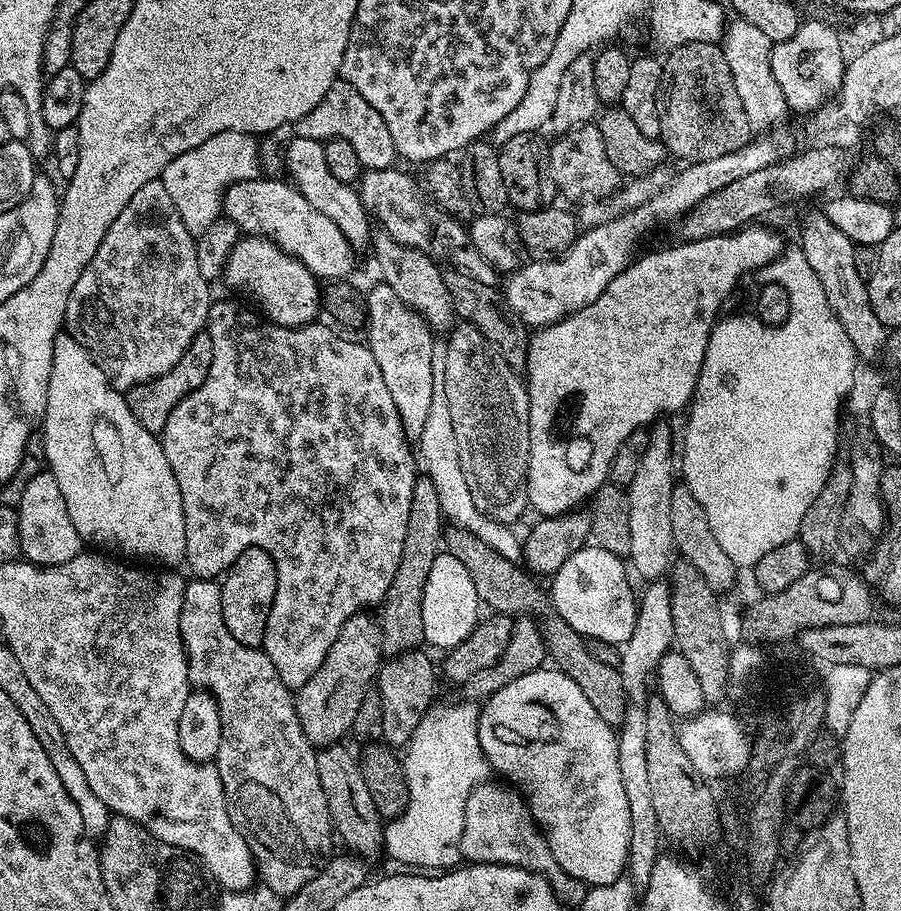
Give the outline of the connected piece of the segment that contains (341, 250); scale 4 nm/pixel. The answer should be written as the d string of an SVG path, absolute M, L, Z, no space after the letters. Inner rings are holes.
M261 178L231 184L224 191L222 212L241 233L252 238L272 240L283 252L301 260L317 278L335 282L351 277L357 253L346 242L346 234L334 226L326 214L314 210L310 202L287 179Z

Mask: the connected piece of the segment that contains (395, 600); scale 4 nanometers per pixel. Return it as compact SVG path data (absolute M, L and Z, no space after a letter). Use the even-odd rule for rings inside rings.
M423 474L414 482L414 496L410 498L410 518L406 522L406 542L402 542L402 558L398 571L390 581L390 590L378 612L380 647L385 657L399 656L402 652L419 649L424 644L422 634L422 594L426 591L426 578L434 566L434 558L442 550L446 517L442 502L438 502L438 490L434 482ZM381 611L381 612L380 612Z

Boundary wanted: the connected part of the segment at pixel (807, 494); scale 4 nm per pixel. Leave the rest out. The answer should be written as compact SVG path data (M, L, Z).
M801 259L798 266L788 272L792 280L800 280L797 288L788 288L790 298L790 314L786 322L777 324L764 324L755 314L748 316L728 316L717 319L715 326L706 346L706 354L702 362L702 370L698 374L696 392L692 396L692 402L687 409L688 425L684 428L684 449L678 452L678 468L682 473L682 483L698 498L702 510L706 510L706 518L710 522L710 530L714 530L714 538L718 538L718 546L726 552L730 562L734 562L737 569L751 569L762 558L762 554L770 554L782 542L790 542L797 539L799 524L807 507L814 502L818 495L821 483L827 479L834 463L836 455L836 431L840 428L840 403L848 396L848 391L852 388L852 383L856 380L856 364L858 357L854 346L850 346L850 340L846 332L842 330L842 324L830 310L826 302L826 290L822 290L822 282L818 282L818 274L810 270L810 262Z

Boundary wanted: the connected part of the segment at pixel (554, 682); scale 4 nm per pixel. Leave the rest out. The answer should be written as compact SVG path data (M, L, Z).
M545 666L531 672L522 674L522 678L514 678L510 686L502 686L483 701L480 710L480 721L478 722L478 738L482 742L484 756L488 759L488 767L493 773L501 772L503 779L511 787L515 788L524 797L524 803L532 812L532 819L536 821L536 827L543 832L546 842L550 846L550 854L554 854L554 862L566 870L576 880L581 880L585 886L595 886L598 884L609 884L621 879L625 875L628 863L628 851L630 850L631 820L629 803L626 802L625 787L622 786L621 771L618 770L618 744L617 733L614 728L602 720L598 711L590 706L590 701L578 688L578 683L571 680L564 672L550 670L551 667Z

